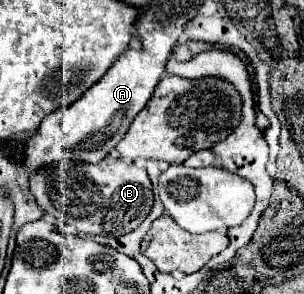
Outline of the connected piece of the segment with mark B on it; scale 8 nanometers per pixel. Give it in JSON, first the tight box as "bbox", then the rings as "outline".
{"bbox":[30,155,152,237],"outline":[[[106,155],[100,163],[64,161],[44,165],[30,175],[30,193],[60,223],[78,225],[86,235],[120,237],[134,231],[152,209],[152,183],[144,167]]]}

